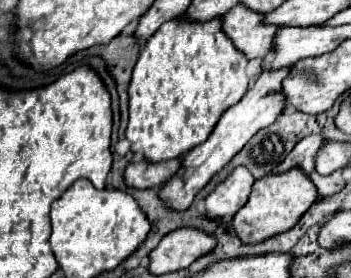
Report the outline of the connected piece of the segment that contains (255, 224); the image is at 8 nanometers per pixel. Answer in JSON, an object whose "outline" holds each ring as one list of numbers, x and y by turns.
{"outline":[[294,168,284,174,268,174,254,182,248,202,232,216,228,226,236,232,236,236,244,244,258,244,272,238,274,234,286,232,292,226,296,226,302,214,312,206,312,202,316,202,316,198,318,198,316,186,302,170]]}

